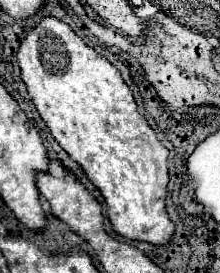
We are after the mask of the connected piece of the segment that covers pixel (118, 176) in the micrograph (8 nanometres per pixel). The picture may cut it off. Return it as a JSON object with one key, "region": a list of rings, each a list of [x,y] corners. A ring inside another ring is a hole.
{"region":[[[42,17],[40,25],[36,25],[22,41],[20,41],[20,49],[16,53],[18,57],[18,65],[22,69],[22,81],[26,83],[26,91],[32,99],[32,103],[36,105],[36,111],[40,113],[42,121],[46,123],[46,127],[50,129],[52,137],[58,141],[58,145],[82,167],[82,171],[86,173],[86,177],[94,183],[94,187],[102,193],[104,201],[106,201],[106,207],[108,207],[108,219],[112,223],[112,229],[130,239],[130,241],[146,241],[146,243],[152,243],[152,245],[158,245],[158,247],[170,247],[172,245],[172,235],[174,235],[174,223],[170,221],[170,217],[166,215],[166,185],[168,185],[168,149],[160,143],[160,139],[156,137],[154,129],[148,125],[148,121],[144,119],[144,115],[138,111],[138,105],[132,97],[132,91],[130,87],[124,83],[120,71],[106,59],[102,57],[100,53],[96,53],[92,47],[88,47],[66,23],[54,19],[54,17]]]}

